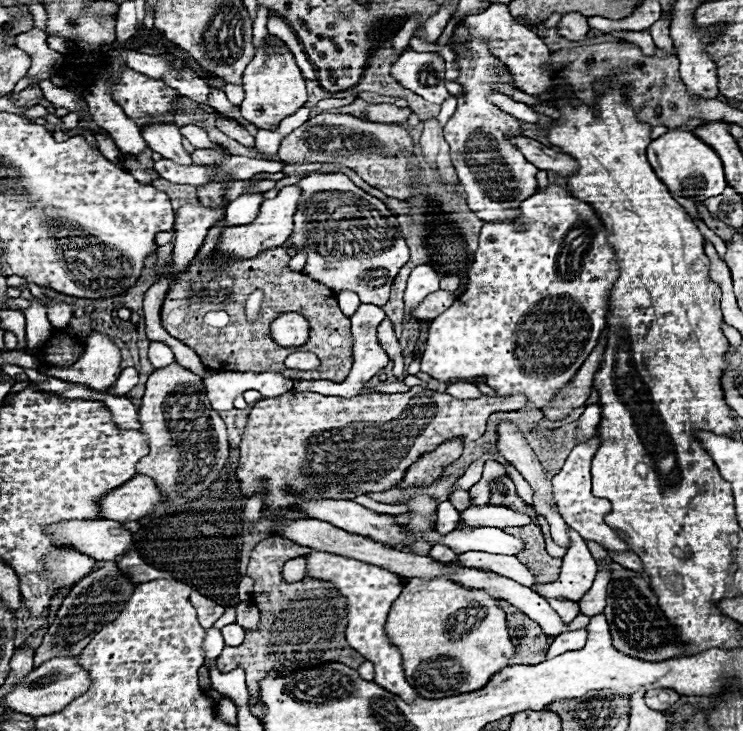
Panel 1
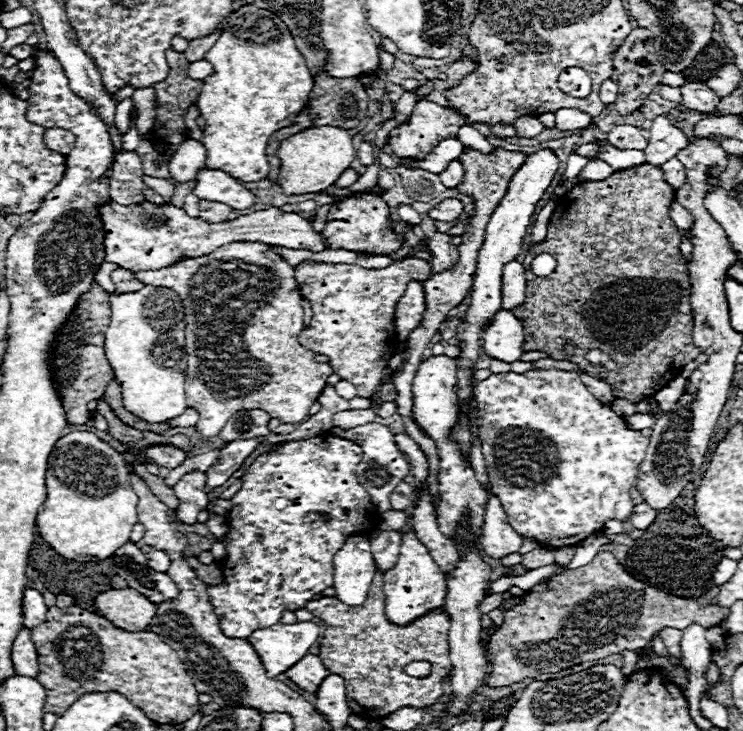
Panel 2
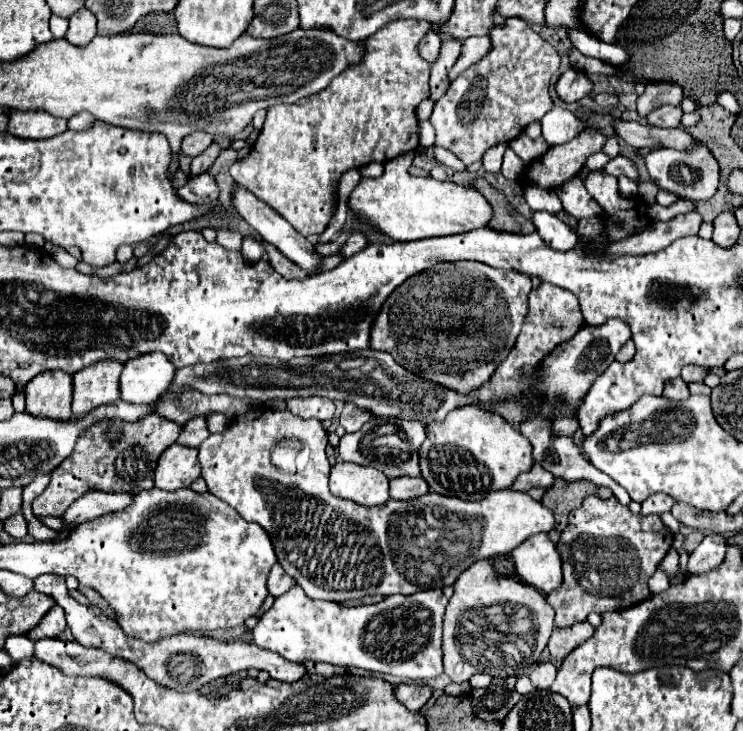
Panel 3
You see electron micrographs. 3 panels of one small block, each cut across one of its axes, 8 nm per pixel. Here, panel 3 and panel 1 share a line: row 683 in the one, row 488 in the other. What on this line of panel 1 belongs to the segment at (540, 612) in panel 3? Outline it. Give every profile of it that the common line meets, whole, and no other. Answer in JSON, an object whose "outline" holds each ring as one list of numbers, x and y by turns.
{"outline":[[456,488,450,496,448,496,448,500,454,504,454,508,462,514,464,510,468,510,470,506,474,506,474,500,472,500,472,496,470,496,470,492,468,490,462,490,462,488]]}

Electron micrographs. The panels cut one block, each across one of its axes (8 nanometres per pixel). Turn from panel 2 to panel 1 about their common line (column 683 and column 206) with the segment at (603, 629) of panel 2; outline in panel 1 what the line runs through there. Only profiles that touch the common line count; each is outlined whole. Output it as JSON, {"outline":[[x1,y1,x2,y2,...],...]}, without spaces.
{"outline":[[195,590,191,592,189,600,196,609,202,628,210,628,224,614,224,606,212,602,210,598,206,598]]}

